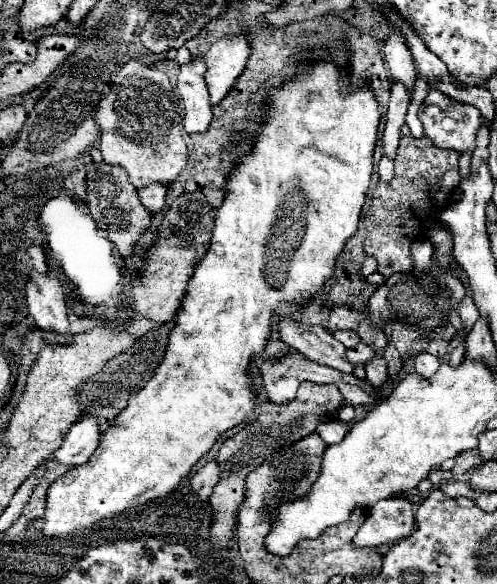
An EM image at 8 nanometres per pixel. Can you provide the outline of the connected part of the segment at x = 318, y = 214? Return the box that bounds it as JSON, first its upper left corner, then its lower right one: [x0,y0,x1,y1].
[43,61,381,535]

